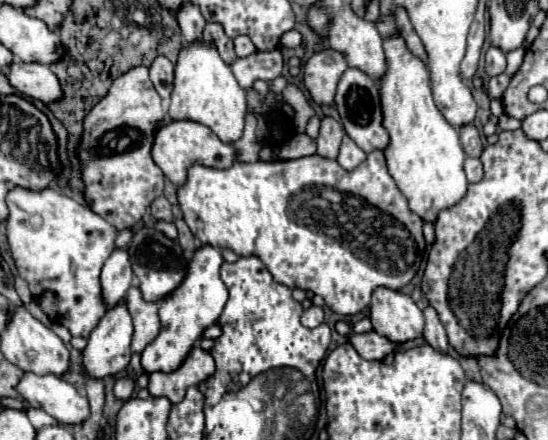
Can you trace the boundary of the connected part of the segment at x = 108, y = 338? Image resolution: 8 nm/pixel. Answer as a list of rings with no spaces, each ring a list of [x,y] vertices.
[[[121,301],[115,307],[107,309],[107,313],[101,317],[101,321],[87,339],[87,347],[83,351],[83,365],[87,369],[87,375],[95,379],[103,379],[107,375],[115,375],[121,369],[125,369],[131,359],[131,337],[133,337],[131,315],[127,311],[125,301]]]

